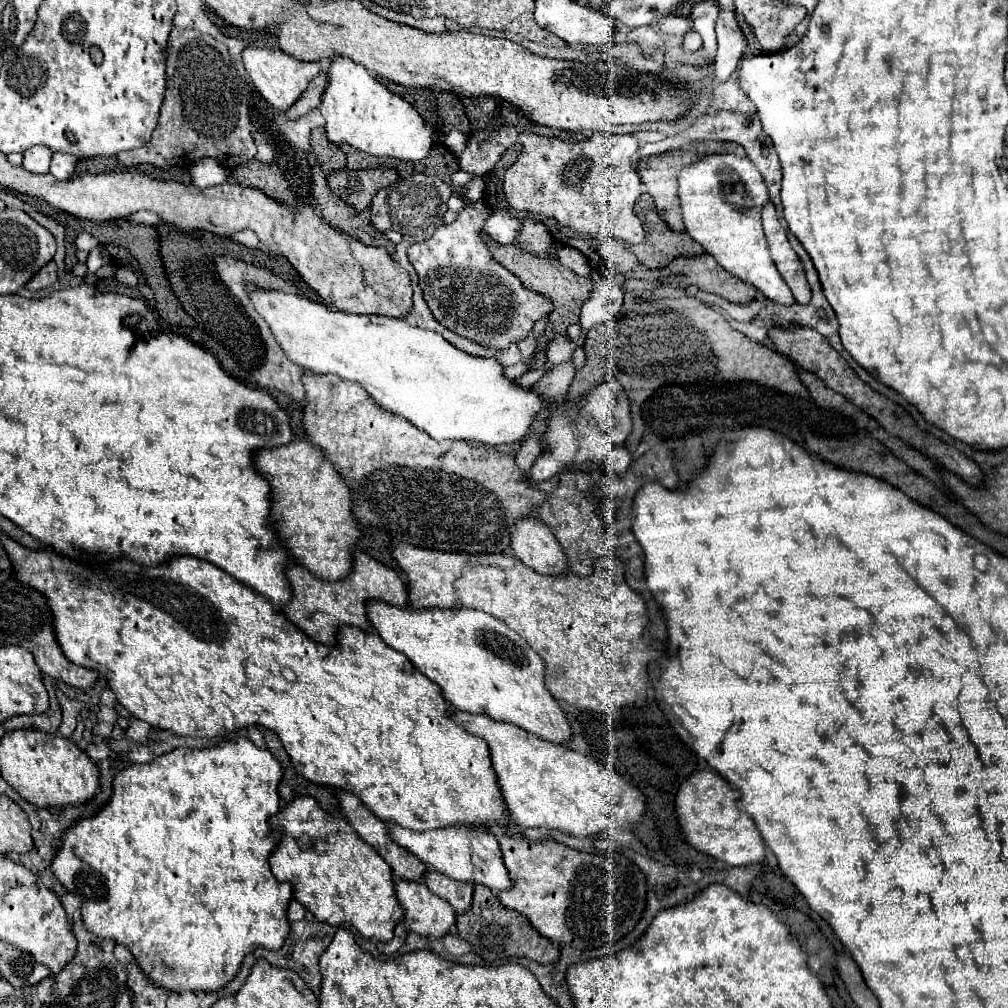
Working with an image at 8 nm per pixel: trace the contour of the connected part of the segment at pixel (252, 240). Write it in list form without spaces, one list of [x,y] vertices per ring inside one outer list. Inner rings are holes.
[[[242,230],[242,232],[238,232],[238,234],[232,234],[230,238],[232,238],[234,242],[238,242],[238,244],[248,246],[248,248],[256,248],[256,246],[258,246],[258,236],[254,236],[254,232],[250,232],[250,230]]]

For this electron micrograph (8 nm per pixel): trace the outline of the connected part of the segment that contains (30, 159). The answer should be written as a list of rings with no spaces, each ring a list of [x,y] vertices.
[[[32,146],[24,152],[22,166],[32,174],[44,174],[44,172],[48,172],[50,156],[52,156],[52,152],[46,146]]]

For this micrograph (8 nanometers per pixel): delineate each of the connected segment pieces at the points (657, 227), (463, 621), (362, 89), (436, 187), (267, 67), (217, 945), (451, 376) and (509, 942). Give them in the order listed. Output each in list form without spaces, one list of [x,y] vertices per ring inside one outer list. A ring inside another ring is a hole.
[[[644,196],[634,204],[634,212],[638,214],[646,238],[634,246],[636,258],[648,268],[666,268],[674,258],[680,256],[702,256],[704,250],[692,240],[686,232],[670,230],[658,216],[652,198]]]
[[[374,600],[366,608],[368,620],[372,620],[380,638],[406,654],[424,676],[436,682],[456,710],[488,714],[494,720],[510,722],[554,744],[566,744],[572,738],[564,710],[546,690],[546,664],[542,656],[498,618],[468,608],[414,610]]]
[[[334,58],[328,70],[330,84],[324,92],[320,110],[326,118],[326,138],[340,146],[348,144],[374,156],[392,156],[402,160],[422,160],[432,148],[432,128],[404,98],[382,86],[364,66],[348,58]]]
[[[414,174],[410,178],[400,178],[396,184],[390,188],[384,188],[378,192],[372,200],[370,206],[370,222],[374,228],[386,232],[386,230],[396,230],[404,236],[416,236],[422,234],[428,226],[436,224],[444,214],[446,214],[446,202],[454,194],[454,190],[442,182],[436,176],[426,176],[426,174]]]
[[[248,46],[242,52],[242,60],[246,66],[246,74],[250,76],[256,90],[262,94],[266,102],[270,102],[280,112],[286,112],[288,108],[292,108],[294,102],[300,98],[300,94],[306,90],[308,82],[314,80],[318,72],[322,70],[320,62],[296,60],[288,56],[286,52],[282,52],[278,46],[272,46],[272,48],[270,46]]]
[[[238,738],[232,742],[222,742],[214,748],[206,750],[192,750],[192,748],[176,748],[174,752],[158,756],[158,760],[150,764],[140,764],[134,768],[126,768],[118,772],[114,778],[114,794],[110,802],[98,812],[94,818],[78,820],[78,824],[68,830],[62,838],[62,846],[58,848],[56,858],[52,860],[52,872],[62,882],[62,886],[76,894],[82,902],[82,918],[90,932],[98,938],[112,938],[118,944],[128,946],[138,966],[144,970],[150,982],[166,988],[168,992],[216,992],[230,984],[246,954],[254,952],[256,948],[266,950],[280,950],[284,946],[286,936],[290,934],[290,922],[286,918],[288,904],[292,900],[292,886],[290,882],[276,882],[268,856],[278,844],[278,828],[270,828],[270,816],[280,812],[280,796],[278,784],[282,780],[282,766],[280,762],[264,748],[254,746],[248,738]]]
[[[248,288],[248,294],[262,314],[262,318],[274,330],[276,340],[282,344],[286,356],[296,364],[304,366],[316,374],[338,374],[344,380],[362,384],[372,400],[380,404],[380,408],[402,414],[410,420],[418,430],[426,432],[434,440],[472,440],[488,446],[502,444],[522,444],[530,432],[536,414],[542,410],[542,398],[530,388],[518,386],[514,380],[504,376],[504,366],[496,358],[480,358],[470,356],[440,334],[432,330],[422,330],[410,326],[402,318],[386,318],[386,316],[358,316],[346,314],[340,310],[330,310],[324,304],[286,294],[274,290],[256,290]]]
[[[482,884],[474,886],[472,908],[466,910],[466,914],[458,914],[456,930],[458,930],[460,938],[464,938],[466,942],[472,944],[472,952],[476,952],[478,956],[482,956],[484,960],[490,960],[490,962],[512,958],[512,956],[520,956],[520,958],[524,956],[524,958],[530,958],[530,960],[536,960],[542,964],[554,964],[560,958],[560,948],[556,944],[552,944],[548,938],[540,936],[532,928],[532,924],[526,920],[526,916],[502,906],[498,896]]]

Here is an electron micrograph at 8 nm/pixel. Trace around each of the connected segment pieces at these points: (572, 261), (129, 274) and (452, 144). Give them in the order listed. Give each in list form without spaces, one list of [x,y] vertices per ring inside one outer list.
[[[564,246],[564,248],[560,248],[560,250],[556,252],[556,256],[558,256],[558,260],[562,262],[562,266],[570,268],[572,272],[576,272],[576,274],[580,274],[580,276],[590,276],[588,260],[586,260],[586,256],[584,256],[580,250],[576,250],[576,248],[572,248],[572,246]]]
[[[118,268],[116,270],[116,280],[120,282],[120,284],[126,284],[126,286],[136,286],[138,284],[138,278],[136,278],[136,274],[130,270],[130,268]]]
[[[452,130],[452,132],[448,132],[444,144],[446,144],[446,148],[448,148],[456,158],[458,158],[458,156],[464,152],[466,144],[468,144],[468,134],[458,132],[458,130]]]

